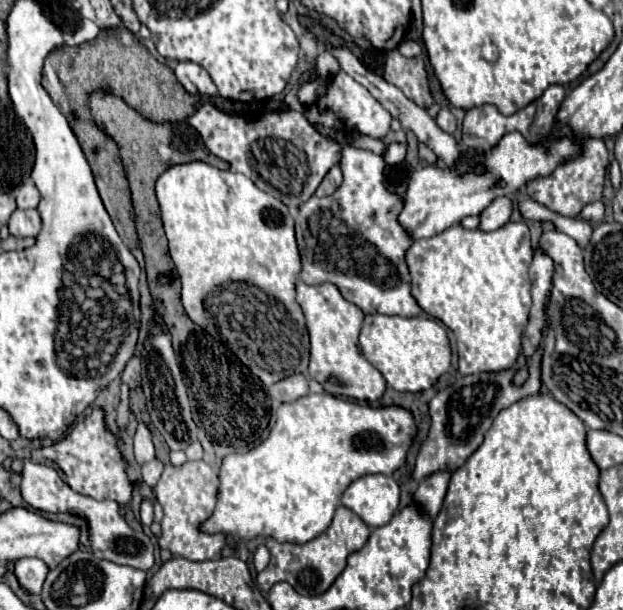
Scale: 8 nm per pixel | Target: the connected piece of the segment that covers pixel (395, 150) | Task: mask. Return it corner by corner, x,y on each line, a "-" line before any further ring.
391,143
387,145
387,155
385,155
385,163
389,165
397,165
405,159
405,151
407,151
407,145
401,145
401,143

